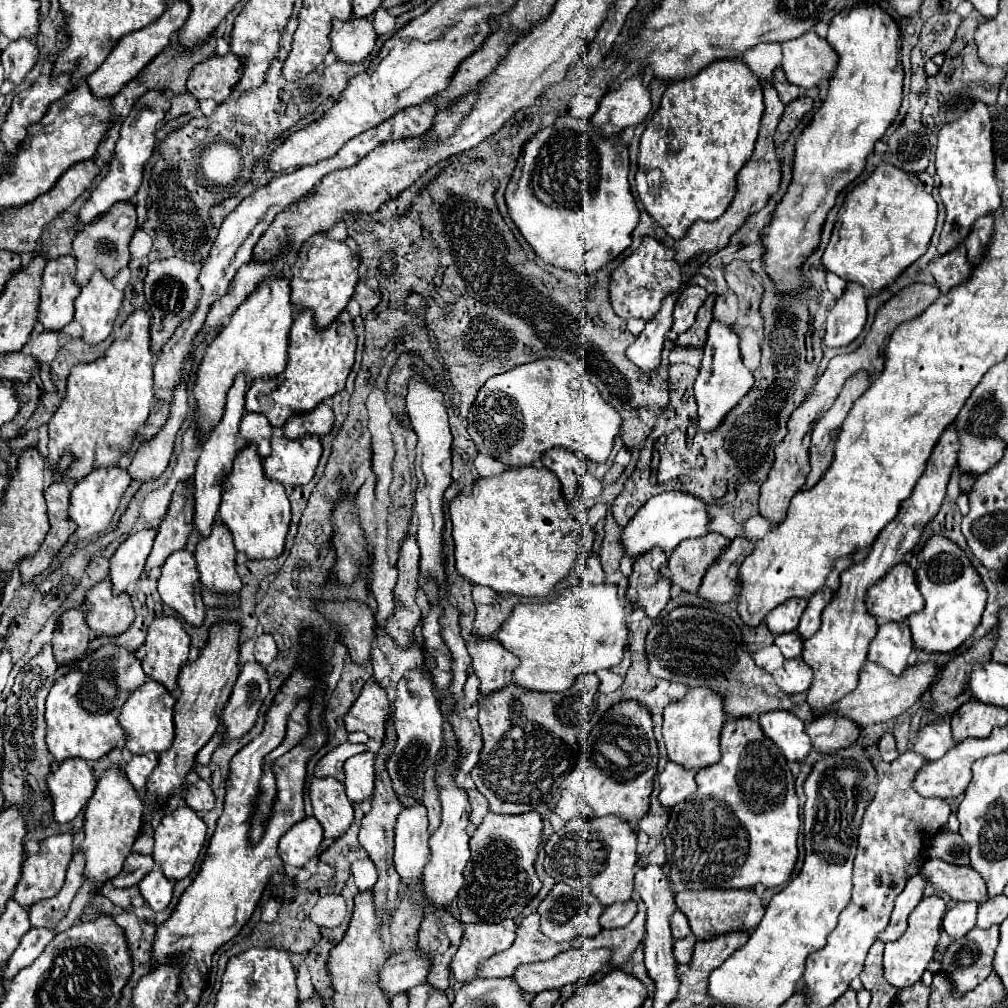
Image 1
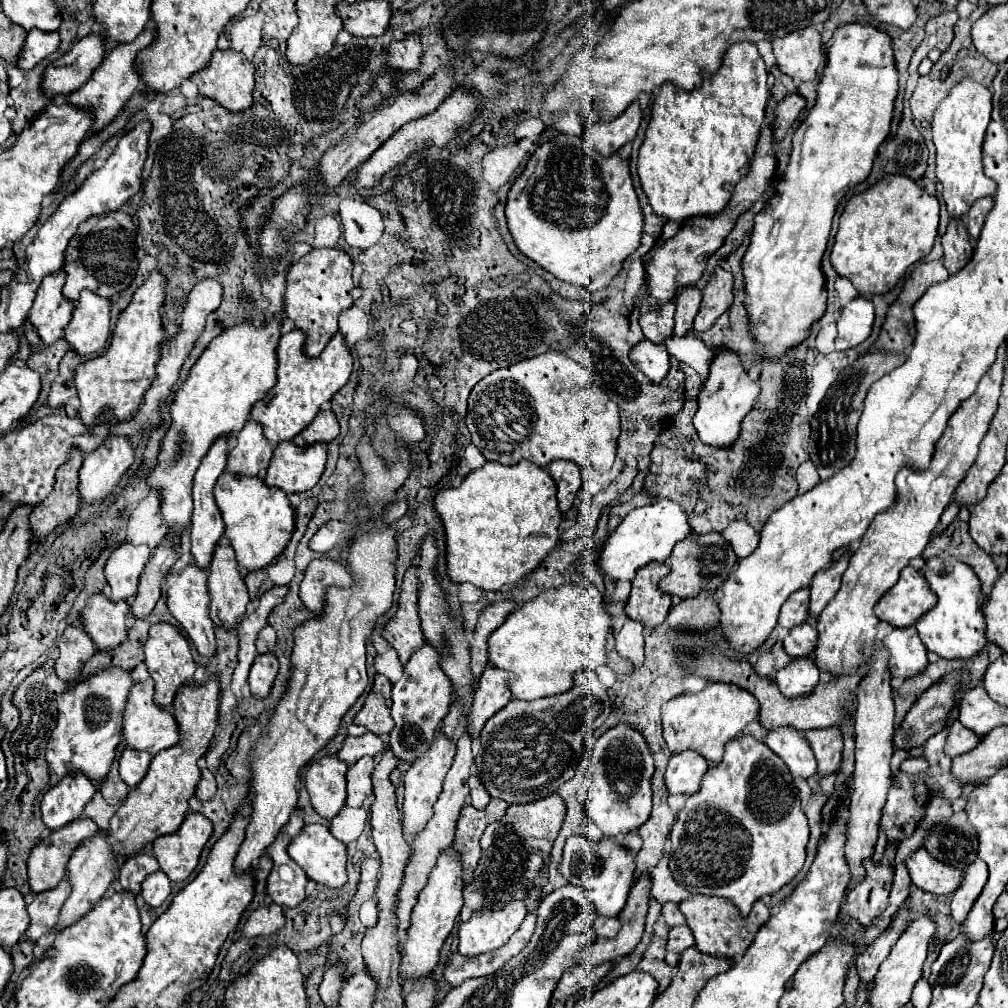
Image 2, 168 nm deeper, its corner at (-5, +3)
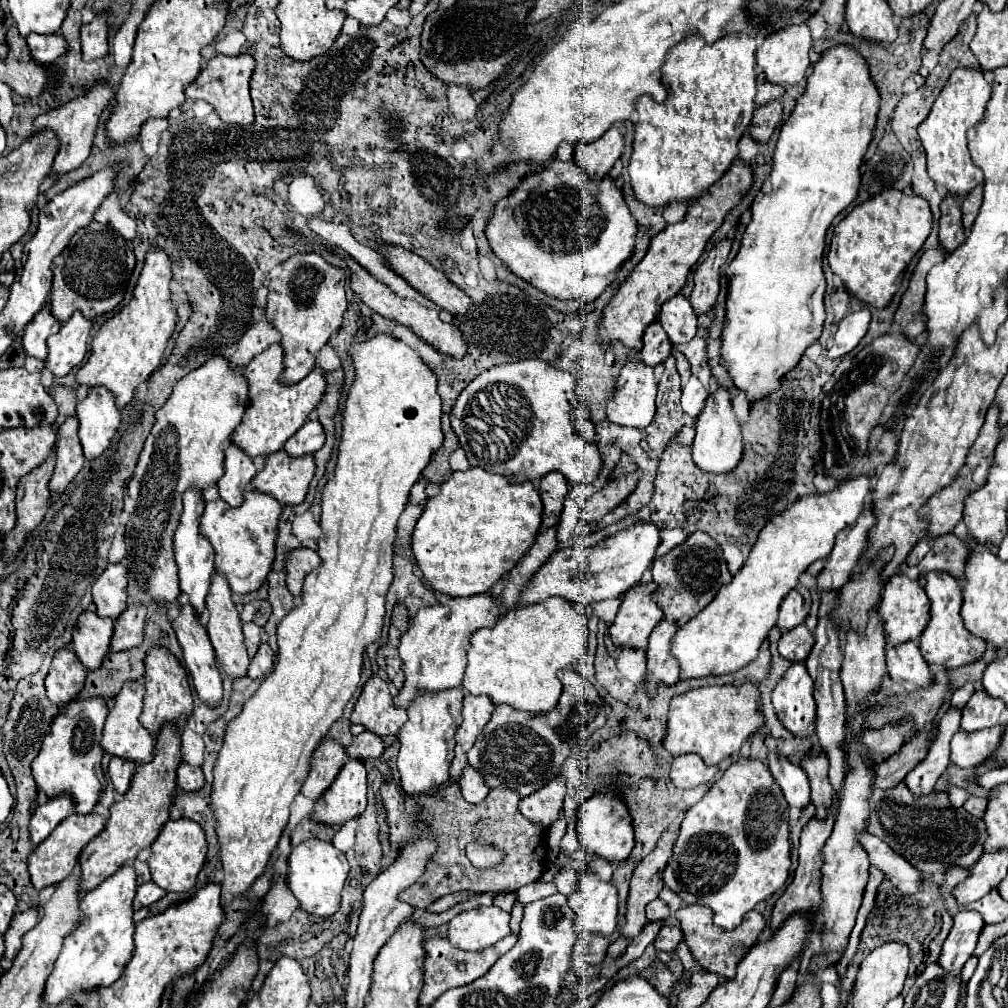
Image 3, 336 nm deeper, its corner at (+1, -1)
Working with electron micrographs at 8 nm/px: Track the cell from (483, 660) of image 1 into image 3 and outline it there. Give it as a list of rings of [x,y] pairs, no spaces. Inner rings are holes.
[[[464,696],[464,706],[462,706],[462,716],[464,722],[460,724],[460,728],[456,730],[456,756],[452,760],[450,766],[450,776],[454,780],[460,778],[464,766],[466,766],[466,752],[474,746],[476,736],[482,732],[482,728],[486,726],[486,722],[490,720],[492,712],[494,712],[494,702],[492,698],[486,696]]]

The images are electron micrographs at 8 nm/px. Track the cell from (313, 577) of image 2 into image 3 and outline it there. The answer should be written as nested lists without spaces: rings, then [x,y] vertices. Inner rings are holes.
[[[296,548],[296,550],[290,550],[288,552],[288,562],[286,562],[288,578],[286,578],[286,584],[288,584],[288,590],[292,592],[292,596],[296,598],[296,602],[302,596],[304,578],[314,568],[320,568],[320,564],[322,564],[320,556],[314,550],[310,550],[310,548],[300,548],[300,550]]]

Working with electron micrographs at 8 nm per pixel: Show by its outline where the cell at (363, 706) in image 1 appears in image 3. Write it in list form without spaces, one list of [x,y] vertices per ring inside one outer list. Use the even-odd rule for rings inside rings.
[[[376,674],[370,676],[370,680],[364,684],[362,694],[354,706],[350,722],[360,724],[366,730],[386,738],[386,736],[396,736],[400,726],[406,720],[408,720],[406,712],[394,708],[392,704],[388,682]]]

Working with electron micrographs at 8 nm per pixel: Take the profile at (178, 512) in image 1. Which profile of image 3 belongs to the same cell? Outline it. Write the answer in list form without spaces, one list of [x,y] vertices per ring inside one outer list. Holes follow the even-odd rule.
[[[130,604],[116,620],[114,636],[112,636],[112,650],[128,650],[142,644],[142,630],[146,622],[146,606],[144,604]]]

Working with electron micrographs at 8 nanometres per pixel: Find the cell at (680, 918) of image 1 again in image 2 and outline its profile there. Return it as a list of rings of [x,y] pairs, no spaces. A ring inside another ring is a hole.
[[[674,902],[662,904],[662,918],[666,920],[666,924],[668,924],[670,928],[672,928],[672,926],[678,926],[678,924],[686,924],[684,914],[680,912],[678,904],[674,904]]]

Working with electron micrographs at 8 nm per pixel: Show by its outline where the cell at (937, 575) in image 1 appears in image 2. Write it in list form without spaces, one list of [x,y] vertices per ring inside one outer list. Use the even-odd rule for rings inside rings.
[[[946,556],[946,558],[926,560],[922,574],[938,596],[936,606],[916,622],[916,630],[918,630],[924,646],[942,658],[976,656],[986,646],[986,636],[984,636],[986,624],[984,624],[984,616],[982,616],[980,582],[974,574],[974,570],[960,560]]]

